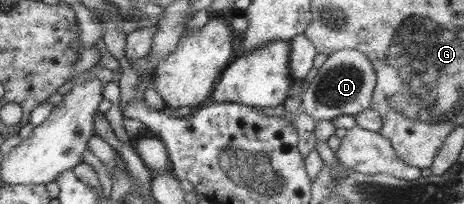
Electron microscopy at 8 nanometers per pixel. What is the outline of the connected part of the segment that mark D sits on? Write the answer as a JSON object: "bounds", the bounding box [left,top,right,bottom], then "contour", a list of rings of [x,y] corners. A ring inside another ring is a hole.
{"bounds":[300,48,376,121],"contour":[[[343,48],[330,54],[318,68],[318,74],[307,83],[300,99],[300,112],[313,121],[329,120],[337,116],[355,116],[357,112],[370,108],[370,98],[376,83],[375,73],[364,54]]]}

